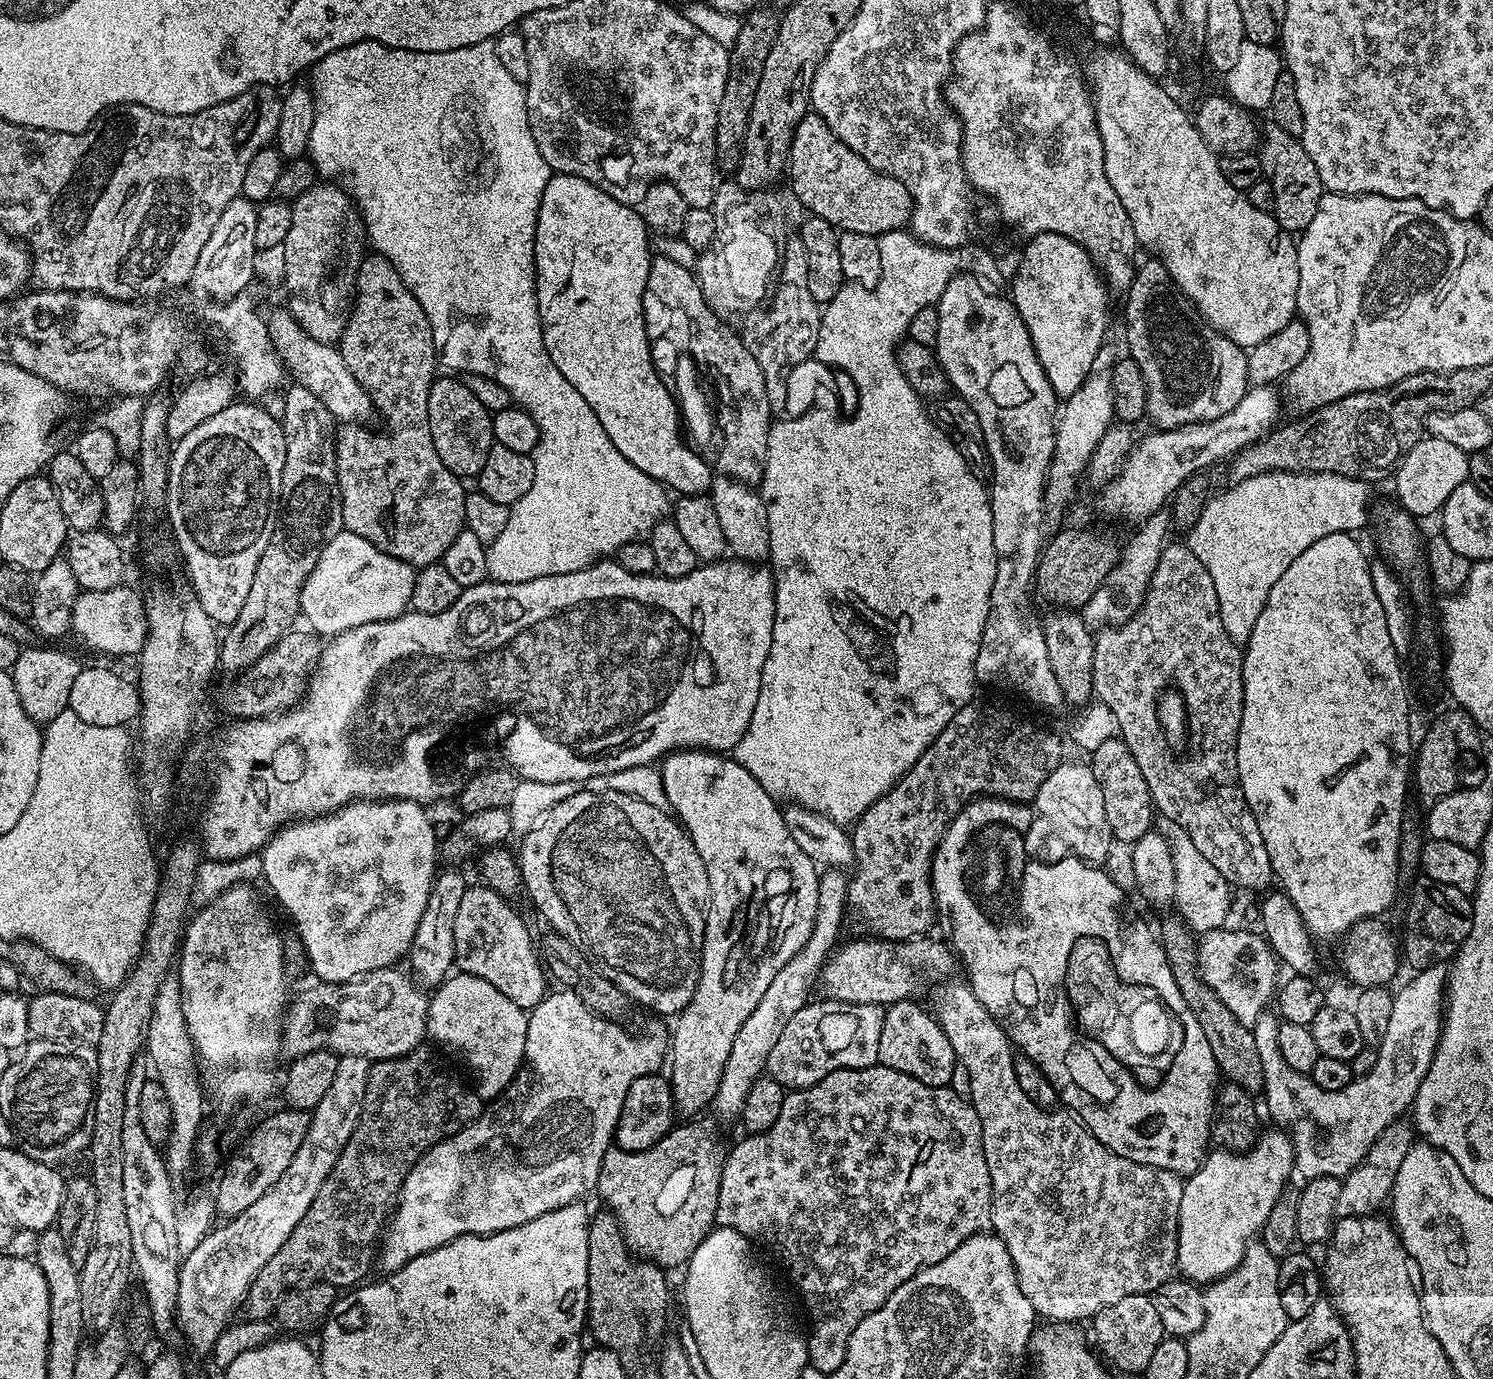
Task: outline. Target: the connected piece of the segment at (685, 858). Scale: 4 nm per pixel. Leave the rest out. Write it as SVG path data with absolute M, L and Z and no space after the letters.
M579 790L549 809L524 835L519 841L518 863L523 891L528 891L529 898L544 915L547 927L570 938L629 1000L672 1018L694 998L700 977L708 879L694 842L667 815L665 809L655 808L630 794Z

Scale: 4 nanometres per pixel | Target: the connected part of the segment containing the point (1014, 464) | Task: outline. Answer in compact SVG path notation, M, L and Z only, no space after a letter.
M961 274L948 283L940 303L935 307L940 319L938 338L934 345L935 361L945 372L955 395L962 397L974 410L974 414L978 414L988 459L992 461L990 499L994 522L996 573L994 586L990 590L986 626L978 646L976 679L981 685L984 683L992 688L1005 688L1008 692L1017 692L1022 699L1029 700L1040 708L1061 707L1064 704L1064 695L1058 686L1058 678L1054 678L1050 654L1046 654L1044 629L1041 623L1032 617L1036 567L1042 551L1040 531L1043 530L1044 524L1046 525L1044 481L1048 478L1048 468L1052 464L1056 445L1058 397L1042 370L1042 362L1038 362L1038 354L1034 354L1030 334L1011 299L987 292L975 276Z

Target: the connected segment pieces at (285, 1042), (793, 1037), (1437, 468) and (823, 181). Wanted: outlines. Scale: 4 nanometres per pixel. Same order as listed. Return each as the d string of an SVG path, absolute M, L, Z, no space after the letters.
M399 967L379 968L368 972L346 984L317 983L317 988L308 988L291 997L282 1017L282 1056L291 1062L302 1054L314 1050L330 1050L337 1056L361 1056L369 1062L389 1060L414 1052L421 1047L428 1030L429 993L407 971L399 972Z
M819 999L805 1004L802 1010L798 1010L798 1014L794 1014L794 1018L790 1018L774 1050L770 1050L767 1075L779 1082L785 1090L809 1088L834 1070L871 1068L878 1061L878 1038L882 1038L884 1008L879 1004L843 1004L841 1000Z
M1425 435L1402 457L1395 469L1399 505L1417 518L1439 513L1446 498L1468 480L1468 457L1469 453L1458 450L1451 442Z
M811 110L800 119L792 135L792 145L788 151L788 168L792 172L792 192L796 200L805 208L805 213L821 216L843 232L861 232L862 235L880 237L887 232L903 229L912 219L912 195L898 178L871 168L850 146L842 143L828 128L828 123Z

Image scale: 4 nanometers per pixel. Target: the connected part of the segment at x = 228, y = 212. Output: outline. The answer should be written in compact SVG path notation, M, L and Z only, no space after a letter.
M239 195L222 210L222 214L210 230L210 238L206 246L202 246L202 254L198 254L198 262L194 266L191 287L196 287L201 292L201 297L211 298L216 302L231 300L233 296L241 295L244 288L253 282L256 272L254 270L254 256L257 251L254 242L256 229L257 205L250 203L245 196Z

